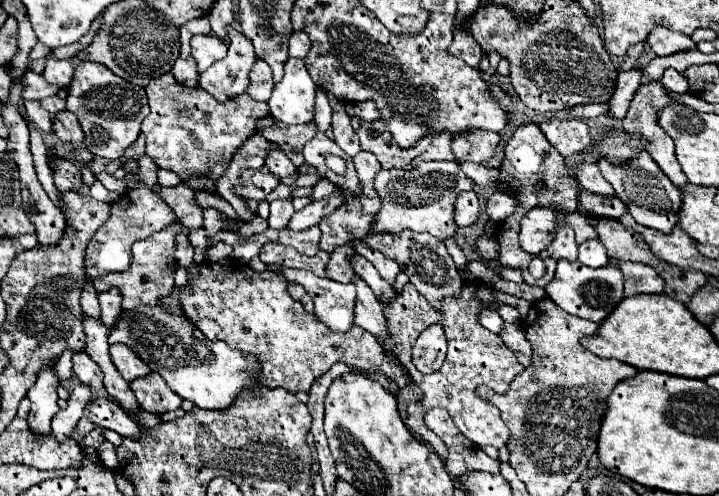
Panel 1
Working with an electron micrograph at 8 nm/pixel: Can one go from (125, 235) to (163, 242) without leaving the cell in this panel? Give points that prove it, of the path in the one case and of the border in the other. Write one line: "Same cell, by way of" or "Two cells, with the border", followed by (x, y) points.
Two cells, with the border (112, 273), (124, 272), (130, 266), (132, 247), (135, 242), (150, 238), (153, 234), (167, 228), (167, 226), (173, 225), (176, 221)

